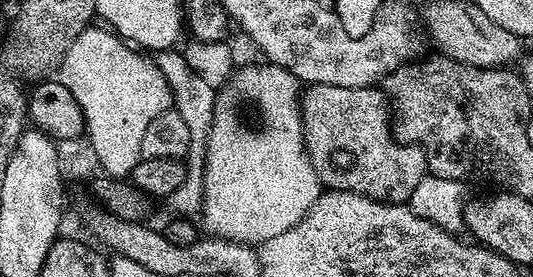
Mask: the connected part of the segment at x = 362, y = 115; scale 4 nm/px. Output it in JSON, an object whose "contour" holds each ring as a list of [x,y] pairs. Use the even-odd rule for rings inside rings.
{"contour":[[[307,85],[300,98],[300,117],[304,127],[304,148],[325,189],[362,194],[387,204],[404,204],[414,194],[418,182],[429,175],[428,159],[419,144],[404,144],[396,139],[390,123],[390,101],[379,87]]]}

